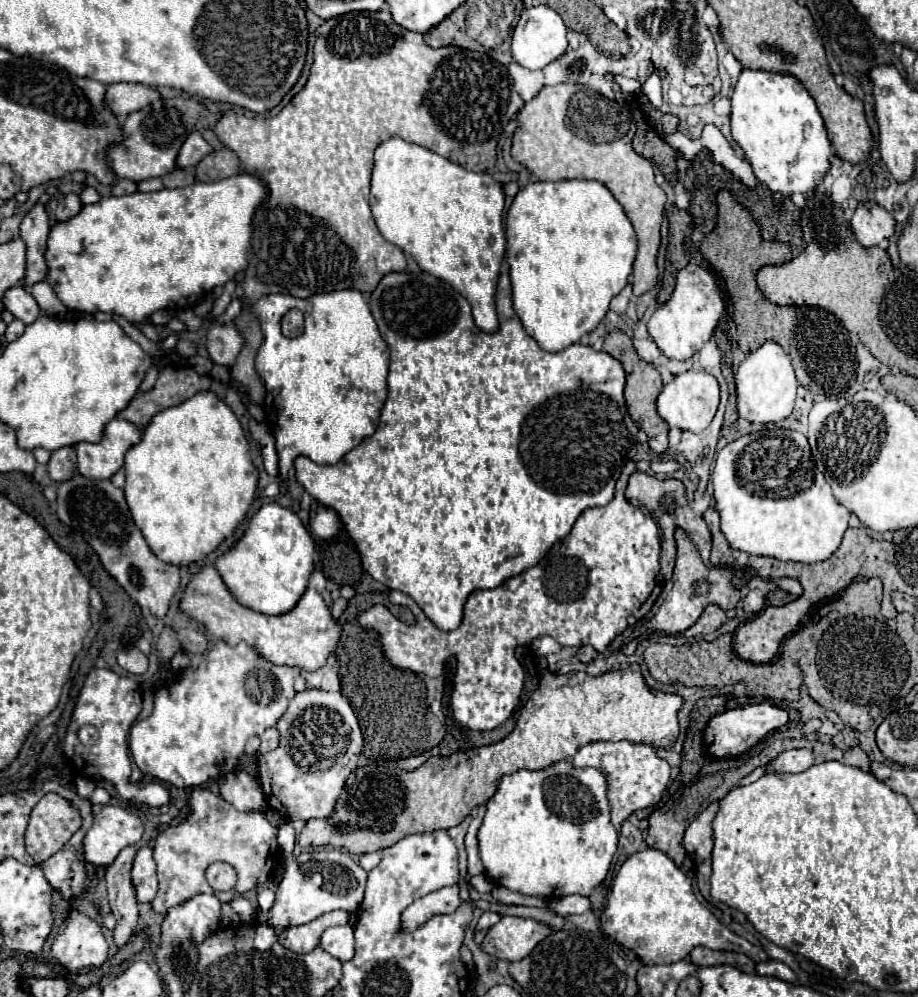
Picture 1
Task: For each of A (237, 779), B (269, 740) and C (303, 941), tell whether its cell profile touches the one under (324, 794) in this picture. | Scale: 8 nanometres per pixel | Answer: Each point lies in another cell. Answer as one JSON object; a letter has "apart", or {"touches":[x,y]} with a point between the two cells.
{"A":{"touches":[263,795]},"B":{"touches":[278,743]},"C":"apart"}

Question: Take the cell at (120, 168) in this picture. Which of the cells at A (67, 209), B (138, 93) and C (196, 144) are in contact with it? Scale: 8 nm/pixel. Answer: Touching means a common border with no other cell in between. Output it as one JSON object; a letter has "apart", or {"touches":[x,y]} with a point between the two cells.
{"A":"apart","B":{"touches":[142,107]},"C":{"touches":[180,148]}}

